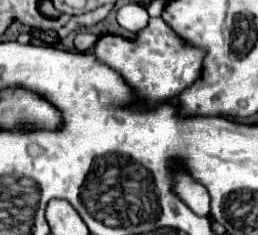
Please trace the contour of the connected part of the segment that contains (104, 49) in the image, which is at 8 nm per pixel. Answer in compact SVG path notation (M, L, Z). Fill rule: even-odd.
M150 19L150 23L138 31L138 39L130 41L120 35L102 35L94 47L98 61L118 71L134 91L132 109L154 109L178 97L186 87L194 85L202 75L202 49L186 45L180 35L170 31L170 25L162 19Z

